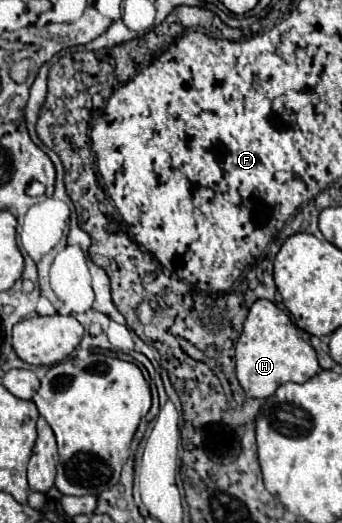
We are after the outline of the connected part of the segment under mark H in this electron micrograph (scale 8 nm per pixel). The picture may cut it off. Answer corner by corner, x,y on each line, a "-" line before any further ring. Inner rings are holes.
256,300
236,342
236,376
250,398
268,398
284,382
306,382
318,372
316,350
300,336
300,330
270,300

